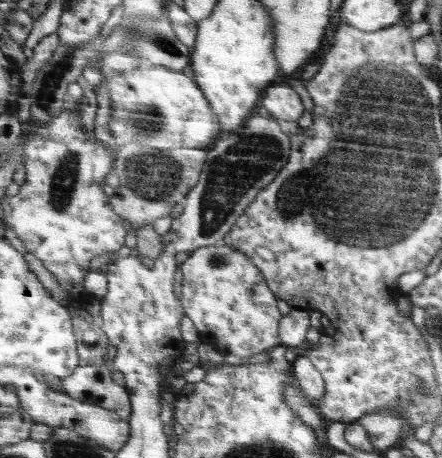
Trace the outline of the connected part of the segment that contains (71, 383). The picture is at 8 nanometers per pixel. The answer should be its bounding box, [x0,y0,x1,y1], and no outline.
[60,365,131,419]

